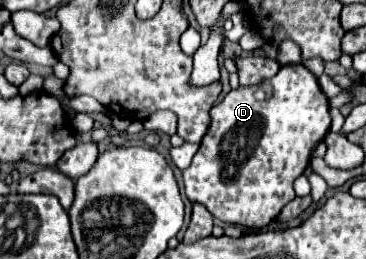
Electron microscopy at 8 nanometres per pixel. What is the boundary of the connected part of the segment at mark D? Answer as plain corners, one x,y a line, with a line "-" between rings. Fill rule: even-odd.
286,64
286,66
280,66
280,72
274,76
274,78
268,78
260,84
254,84
254,86
238,86
236,90
230,90
222,102
218,102
214,108
212,108
212,122
210,122
210,128
208,132
204,134
202,142
200,142
200,148
198,152
194,154
192,158
192,164
184,170
184,186
186,186
186,196
190,198
190,202
200,202
208,208
208,212
224,222
224,224
242,224
242,226
250,226
250,228
262,228
266,226
270,220
274,220
280,210
296,196
294,194
294,180
298,176
304,174
304,170
308,168
310,164
310,158
312,158
312,152
314,148
318,146
318,142
324,140
324,136
328,134
330,130
330,114
328,114
328,100
326,96
322,96
322,90
318,88
318,78
304,66
304,64

